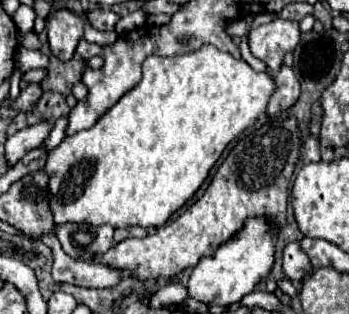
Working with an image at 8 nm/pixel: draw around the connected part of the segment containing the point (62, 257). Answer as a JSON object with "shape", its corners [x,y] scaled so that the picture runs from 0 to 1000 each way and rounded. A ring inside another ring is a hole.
{"shape":[[[117,745],[117,771],[129,771],[158,815],[152,834],[152,892],[192,898],[238,917],[324,917],[347,898],[347,860],[318,854],[307,841],[272,834],[249,841],[232,828],[203,828],[181,796],[158,745]]]}

